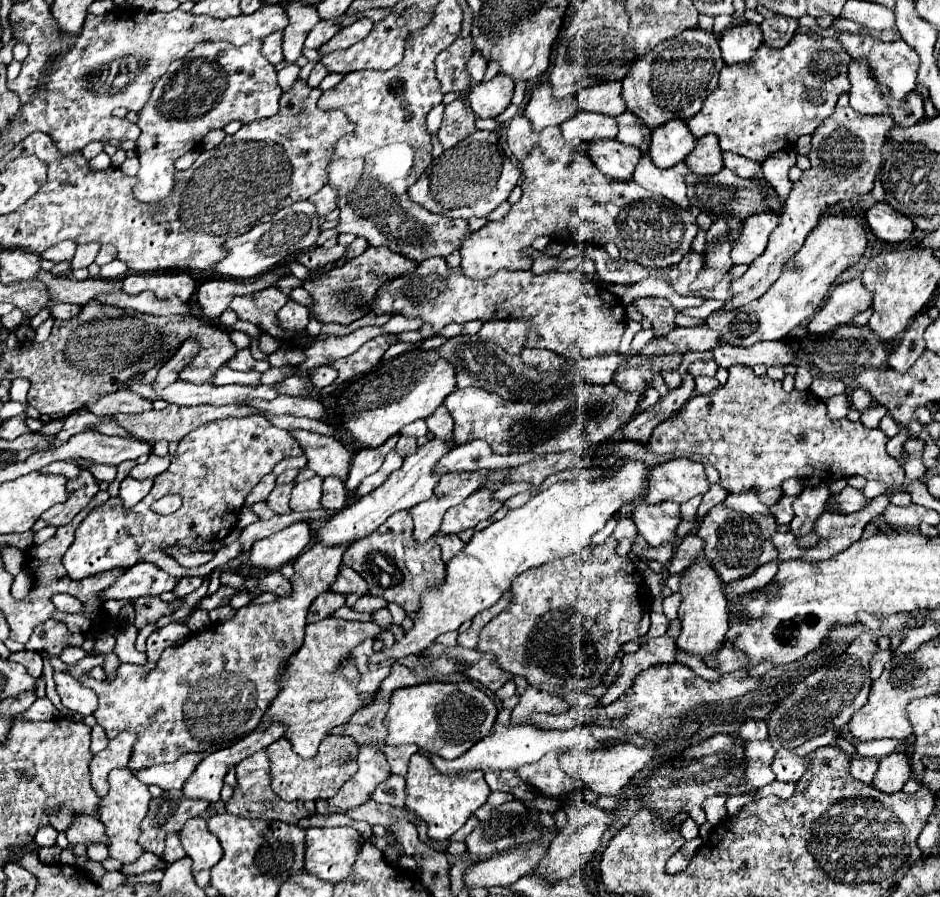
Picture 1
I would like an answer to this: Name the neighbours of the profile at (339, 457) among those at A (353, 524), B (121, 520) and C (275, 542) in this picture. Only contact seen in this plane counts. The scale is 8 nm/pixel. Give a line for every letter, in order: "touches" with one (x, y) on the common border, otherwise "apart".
A: apart
B: touches (296, 441)
C: apart

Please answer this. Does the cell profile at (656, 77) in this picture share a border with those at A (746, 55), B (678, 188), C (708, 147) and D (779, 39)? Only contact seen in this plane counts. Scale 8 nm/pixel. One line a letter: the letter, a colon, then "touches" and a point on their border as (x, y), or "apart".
A: touches (720, 52)
B: apart
C: apart
D: apart

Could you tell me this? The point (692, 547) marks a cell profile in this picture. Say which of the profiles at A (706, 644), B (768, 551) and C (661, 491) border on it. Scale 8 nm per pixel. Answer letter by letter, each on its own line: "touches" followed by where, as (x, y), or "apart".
A: touches (691, 565)
B: touches (701, 540)
C: apart

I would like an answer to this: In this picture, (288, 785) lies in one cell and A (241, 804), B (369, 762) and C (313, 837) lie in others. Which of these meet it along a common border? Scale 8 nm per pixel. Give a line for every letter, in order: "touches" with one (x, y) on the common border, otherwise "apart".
A: touches (275, 792)
B: touches (350, 776)
C: apart

